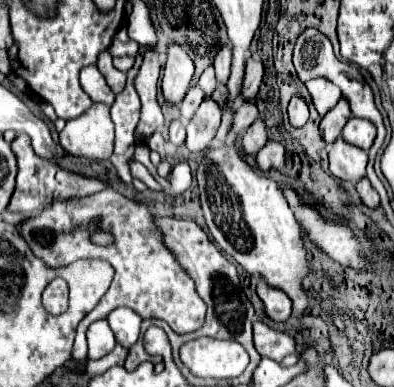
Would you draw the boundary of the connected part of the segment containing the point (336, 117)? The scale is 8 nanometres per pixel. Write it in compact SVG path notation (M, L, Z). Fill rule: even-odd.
M342 98L338 100L338 104L334 108L330 108L326 112L326 116L320 122L320 130L322 130L322 136L328 146L340 136L340 132L350 116L352 116L352 112L348 108L348 100L342 100Z

